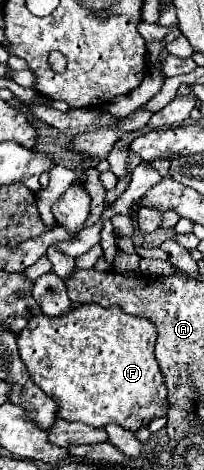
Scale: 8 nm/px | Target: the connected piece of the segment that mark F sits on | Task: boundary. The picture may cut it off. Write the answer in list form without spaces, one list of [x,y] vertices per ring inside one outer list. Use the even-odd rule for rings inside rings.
[[[81,304],[57,318],[45,314],[33,316],[21,330],[17,346],[31,380],[55,400],[57,418],[83,422],[93,428],[105,428],[113,422],[133,432],[139,426],[149,424],[153,418],[165,416],[169,410],[165,378],[153,354],[155,338],[155,326],[147,318],[125,314],[115,306],[103,308],[97,304]]]

